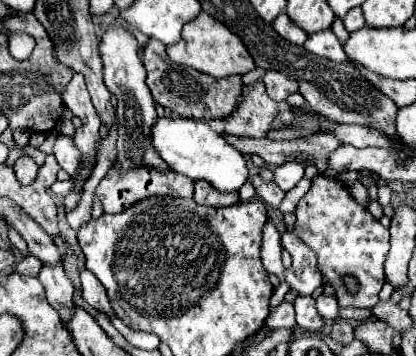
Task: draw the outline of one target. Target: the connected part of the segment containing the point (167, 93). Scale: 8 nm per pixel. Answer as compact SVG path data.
M149 39L149 43L143 47L143 63L147 69L145 83L151 89L155 103L163 105L171 113L177 113L179 117L205 119L205 121L225 119L237 107L237 99L239 99L241 87L243 87L239 75L229 75L229 77L221 77L221 79L209 77L201 71L171 63L163 49L165 49L165 45L161 45L161 41L157 41L157 39Z

